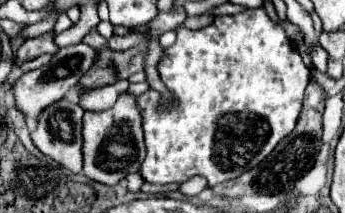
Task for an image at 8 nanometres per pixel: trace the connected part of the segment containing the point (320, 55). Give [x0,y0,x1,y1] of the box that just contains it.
[312,45,328,72]

